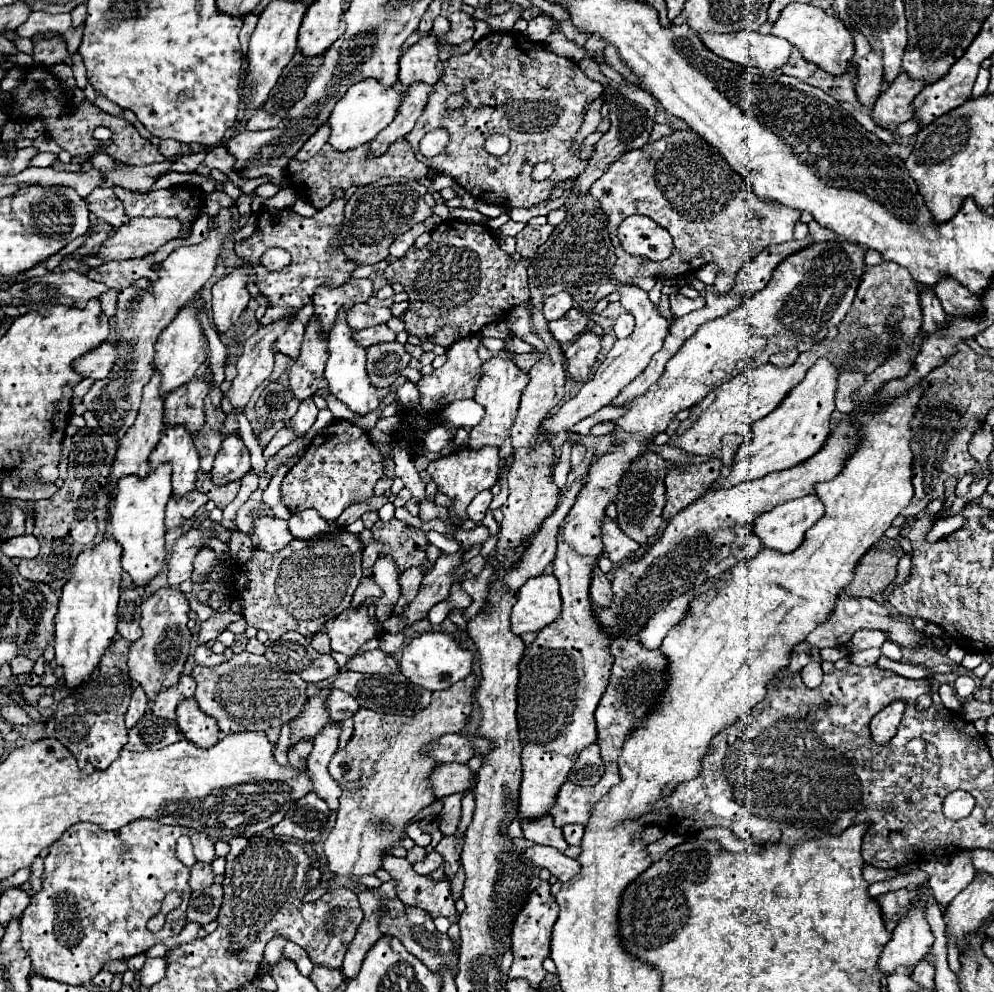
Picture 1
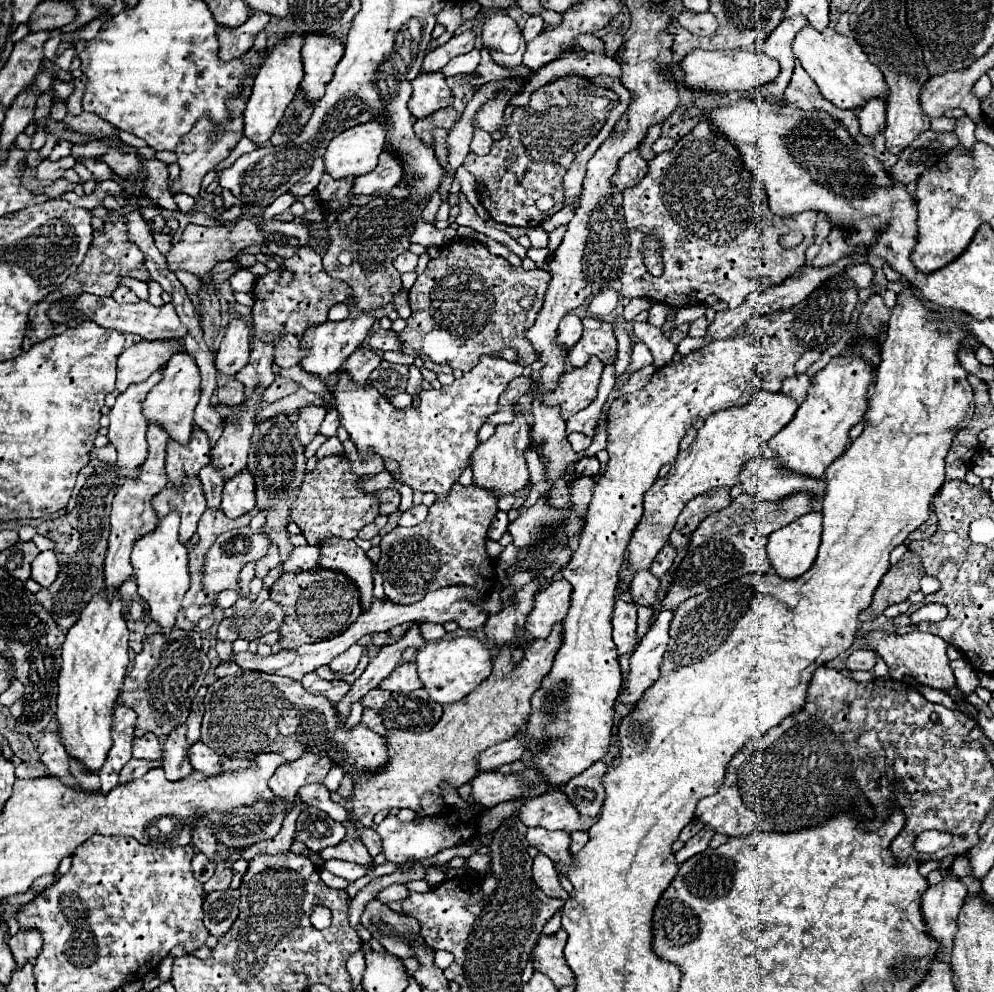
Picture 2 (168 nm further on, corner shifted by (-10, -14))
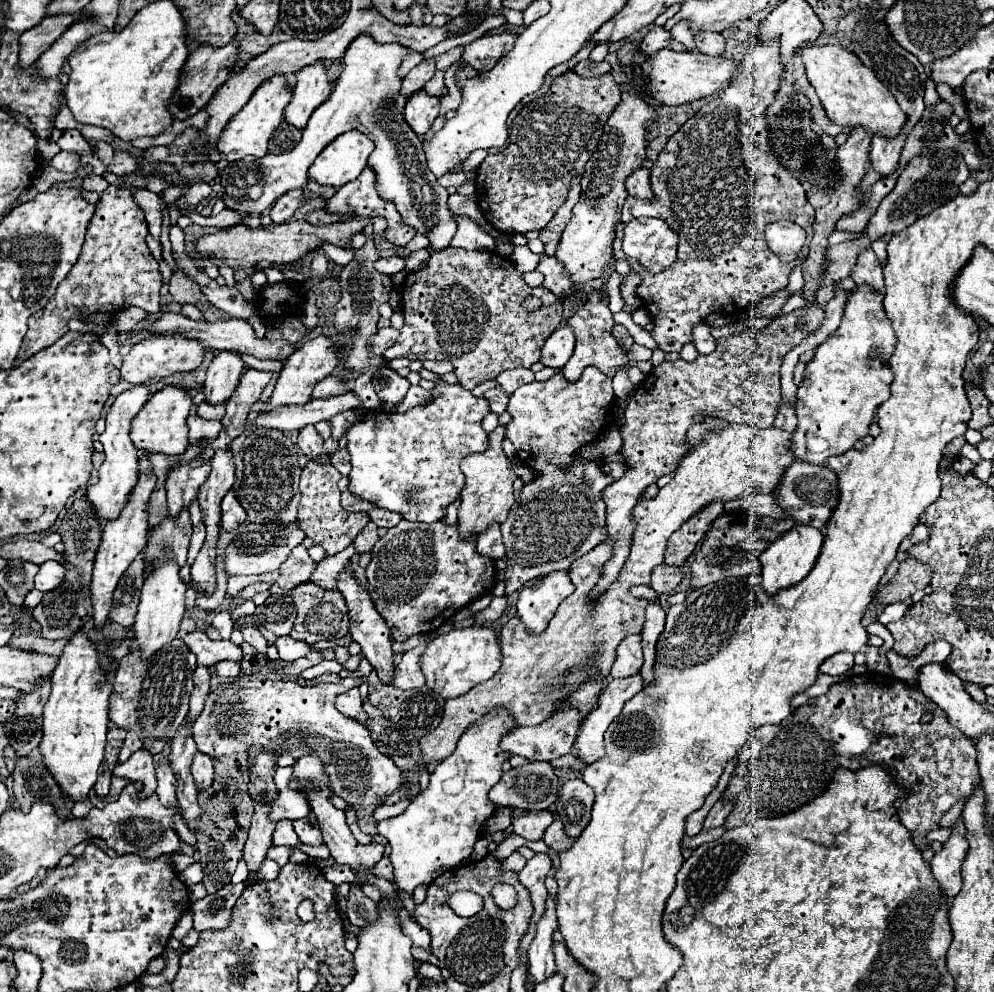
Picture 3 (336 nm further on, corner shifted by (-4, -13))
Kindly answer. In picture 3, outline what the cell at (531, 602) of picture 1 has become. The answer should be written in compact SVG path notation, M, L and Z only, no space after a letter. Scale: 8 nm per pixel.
M567 571L549 573L535 581L531 587L523 587L517 601L517 615L523 621L525 629L533 635L539 635L549 625L559 603L575 591Z

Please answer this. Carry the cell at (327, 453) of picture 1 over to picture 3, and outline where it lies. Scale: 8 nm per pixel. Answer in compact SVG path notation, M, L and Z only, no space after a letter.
M307 461L301 475L301 503L297 513L297 525L305 531L307 537L311 537L317 545L321 545L327 555L335 555L343 551L349 543L353 543L357 533L369 521L367 513L351 513L341 507L339 503L341 493L337 489L339 479L341 475L331 463L317 463L317 461Z

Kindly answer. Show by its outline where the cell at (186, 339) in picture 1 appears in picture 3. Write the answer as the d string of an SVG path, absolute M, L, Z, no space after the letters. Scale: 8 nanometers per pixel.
M169 385L151 395L145 407L131 421L131 439L139 449L149 453L165 453L165 455L181 455L189 447L187 441L187 415L191 407L189 389L183 385Z

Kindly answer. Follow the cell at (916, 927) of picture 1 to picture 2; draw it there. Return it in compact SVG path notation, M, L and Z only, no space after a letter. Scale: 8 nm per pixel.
M943 876L943 882L937 886L929 886L923 894L923 916L929 928L929 934L939 940L939 956L951 952L953 936L957 930L957 914L965 902L967 886L955 876Z

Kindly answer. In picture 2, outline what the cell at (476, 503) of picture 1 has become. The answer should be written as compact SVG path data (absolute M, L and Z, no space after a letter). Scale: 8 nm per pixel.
M497 512L495 514L495 520L491 522L489 530L487 530L487 538L489 540L501 540L501 536L505 534L507 530L507 524L509 524L509 518L507 518L507 512Z

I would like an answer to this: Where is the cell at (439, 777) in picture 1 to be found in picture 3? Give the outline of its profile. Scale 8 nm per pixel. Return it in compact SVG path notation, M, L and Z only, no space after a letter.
M531 761L523 767L509 769L503 773L503 777L495 783L495 787L489 791L489 801L493 801L497 807L521 807L529 811L549 809L559 795L559 779L553 773L553 767L545 761Z

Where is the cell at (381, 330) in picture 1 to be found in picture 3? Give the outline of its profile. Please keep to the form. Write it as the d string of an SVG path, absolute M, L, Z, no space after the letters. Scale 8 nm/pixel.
M329 375L325 379L321 379L321 383L317 383L317 387L313 389L313 397L333 397L333 395L343 395L349 391L347 381L343 381L339 375Z

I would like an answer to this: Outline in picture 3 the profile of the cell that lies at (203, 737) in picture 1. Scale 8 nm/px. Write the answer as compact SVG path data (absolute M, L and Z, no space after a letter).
M197 751L197 755L193 757L193 765L191 765L191 775L197 783L197 789L203 791L211 785L213 781L213 759L209 755L201 755Z

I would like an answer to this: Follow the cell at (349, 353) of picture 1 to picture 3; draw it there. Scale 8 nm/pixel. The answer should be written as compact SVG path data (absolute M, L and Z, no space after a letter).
M445 381L435 383L429 401L407 409L405 413L367 413L361 421L353 423L345 431L347 451L351 455L349 491L361 499L375 503L377 507L397 511L403 519L433 523L445 515L447 505L451 505L461 493L461 469L459 463L465 455L475 451L485 451L489 441L481 427L481 419L489 413L489 401L485 397L475 397L469 389L459 383L449 385Z

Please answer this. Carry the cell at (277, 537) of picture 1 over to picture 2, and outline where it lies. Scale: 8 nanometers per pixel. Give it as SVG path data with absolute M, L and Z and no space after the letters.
M297 546L289 560L283 564L285 572L305 572L305 570L319 570L321 564L321 550L315 546Z

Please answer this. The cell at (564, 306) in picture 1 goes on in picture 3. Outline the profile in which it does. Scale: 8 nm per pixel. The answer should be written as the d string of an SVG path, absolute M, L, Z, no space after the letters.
M561 325L559 329L555 329L547 337L547 341L541 349L541 363L545 367L553 367L553 369L559 371L569 361L569 357L573 353L573 347L575 347L573 329L569 325Z

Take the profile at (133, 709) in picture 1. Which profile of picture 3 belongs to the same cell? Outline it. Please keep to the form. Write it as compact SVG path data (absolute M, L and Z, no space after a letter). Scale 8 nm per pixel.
M135 751L125 763L117 763L113 775L127 777L129 781L141 781L145 785L143 795L151 795L157 787L155 783L155 765L153 755L149 751Z

